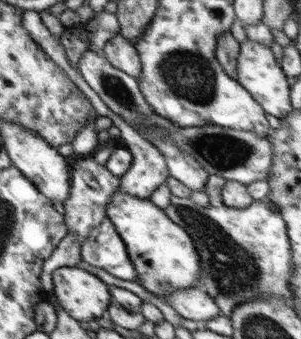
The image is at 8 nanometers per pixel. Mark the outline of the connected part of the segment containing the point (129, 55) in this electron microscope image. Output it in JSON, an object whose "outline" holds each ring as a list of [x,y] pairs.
{"outline":[[[121,33],[110,38],[104,44],[102,51],[112,66],[126,72],[136,80],[140,79],[142,64],[139,54],[134,44],[124,38]]]}

